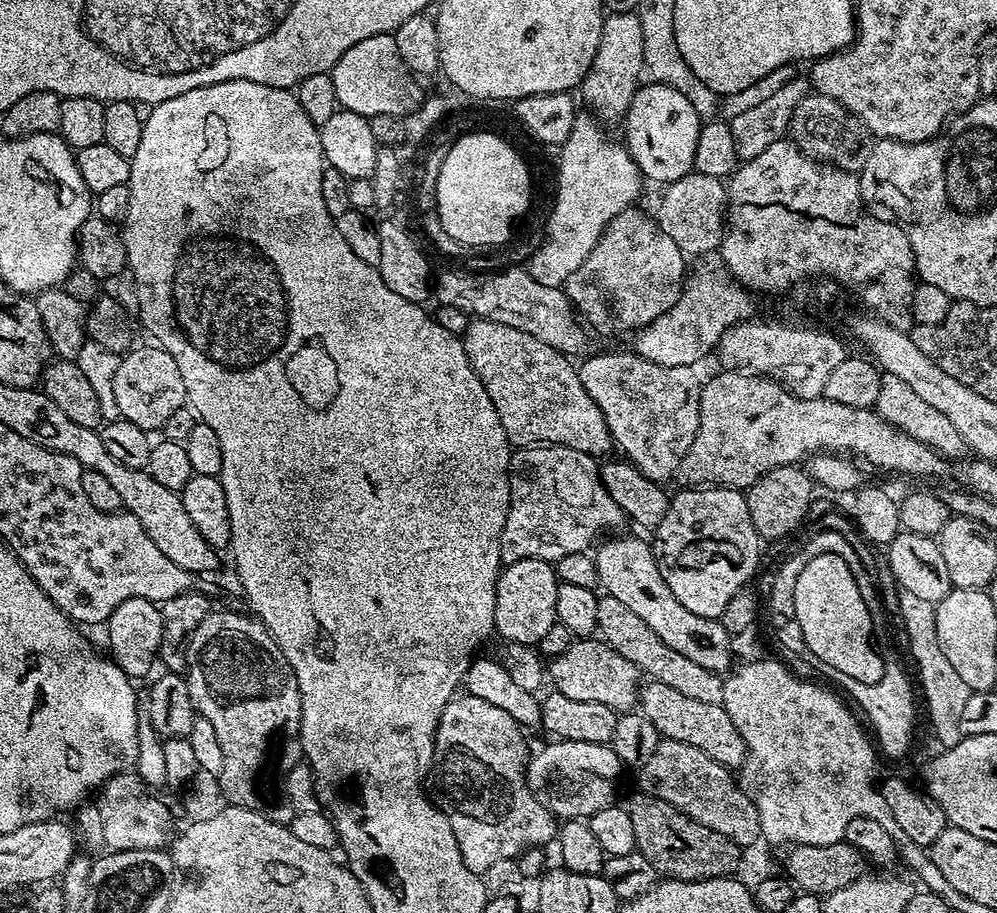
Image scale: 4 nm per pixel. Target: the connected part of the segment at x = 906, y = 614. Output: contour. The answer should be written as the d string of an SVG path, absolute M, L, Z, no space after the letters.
M897 591L898 616L902 618L902 626L906 630L906 638L910 638L910 650L907 655L916 663L916 672L920 675L918 688L924 691L922 704L928 707L928 720L936 731L936 740L941 749L953 748L962 738L960 723L962 709L966 706L966 698L972 691L962 682L962 677L950 666L949 659L938 646L938 622L936 621L936 605L918 598L909 592Z

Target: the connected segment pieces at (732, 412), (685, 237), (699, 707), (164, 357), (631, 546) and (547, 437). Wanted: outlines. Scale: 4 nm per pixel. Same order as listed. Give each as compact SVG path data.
M717 371L717 376L703 381L700 390L700 421L698 434L682 458L678 480L684 486L719 486L747 490L759 476L764 476L771 468L781 468L787 464L799 465L807 454L830 452L847 454L857 461L881 468L884 472L897 472L900 476L940 476L944 472L945 461L927 444L920 444L912 436L899 432L893 424L887 424L872 408L842 406L840 402L803 400L793 392L787 392L775 380L764 376L749 376L737 371Z
M693 170L661 192L654 219L662 232L674 241L674 246L688 258L715 253L724 239L726 227L728 190L725 181Z
M649 679L641 687L638 708L643 715L654 722L663 739L698 746L702 754L714 758L714 762L718 762L723 768L738 770L743 766L748 747L746 742L742 742L742 734L738 734L738 726L734 726L723 704L698 702L695 698L686 698L686 694L681 694L658 680Z
M136 348L123 353L114 374L113 399L123 419L134 422L144 432L156 434L163 429L166 418L174 410L185 407L186 397L182 374L178 374L178 362L164 348Z
M616 534L605 539L595 549L600 588L607 595L622 602L627 609L638 614L670 650L678 650L682 658L690 658L690 662L698 662L698 666L706 670L717 674L727 673L734 664L732 661L733 637L730 633L720 625L719 620L690 614L690 610L686 610L686 606L682 606L682 602L678 602L678 598L670 594L670 586L666 586L658 570L656 556L647 539L644 541L636 536L620 535L624 534Z
M475 318L469 319L462 339L466 358L486 386L486 394L490 394L490 402L494 402L494 410L498 410L498 418L502 418L508 439L516 448L561 444L597 458L613 451L606 418L594 398L586 394L577 365L564 353L538 342L526 330Z

